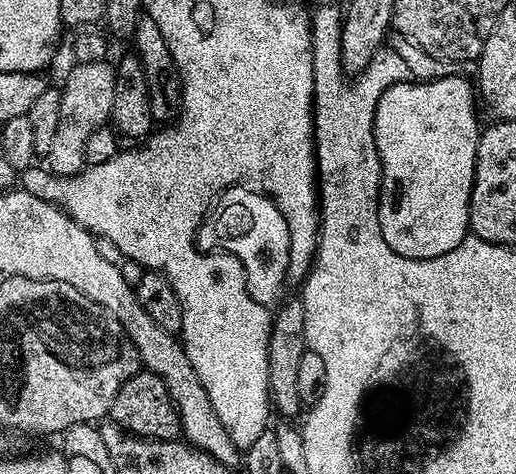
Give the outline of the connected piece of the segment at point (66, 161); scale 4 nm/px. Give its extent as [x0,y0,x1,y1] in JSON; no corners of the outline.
[44,60,114,177]

